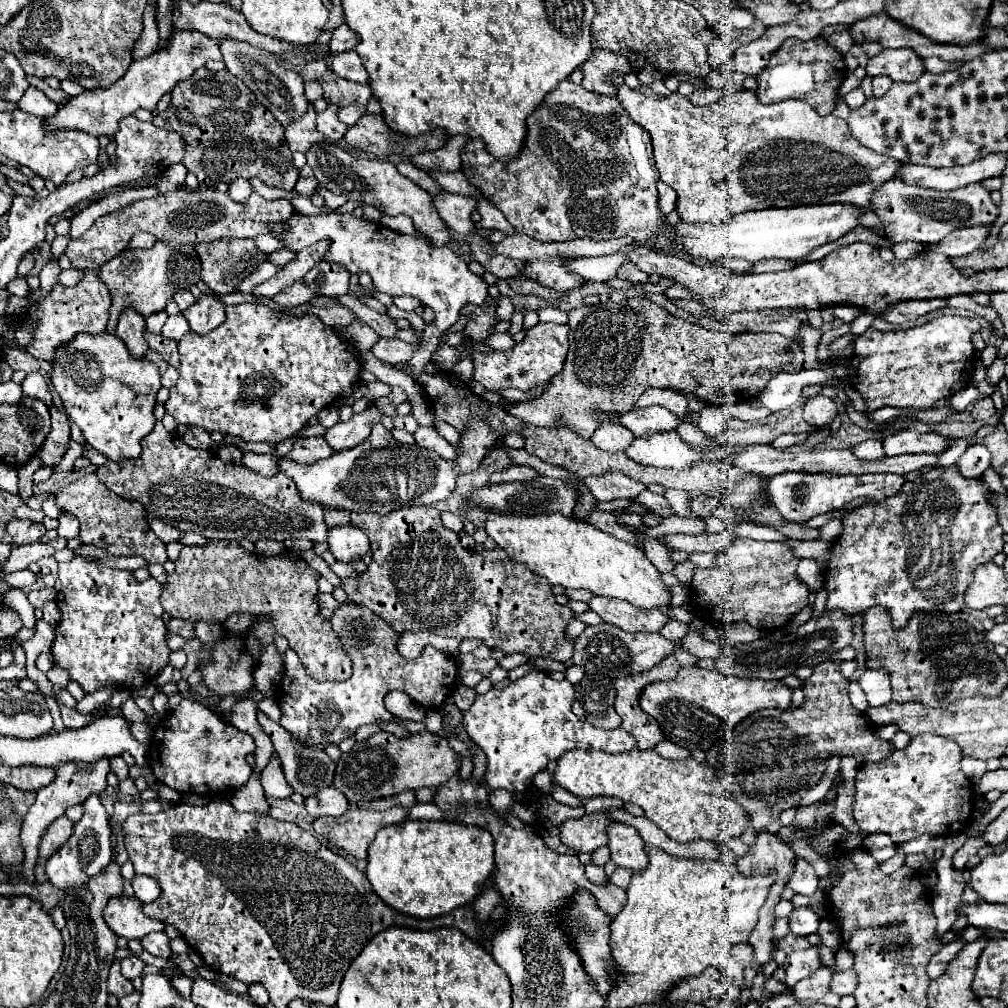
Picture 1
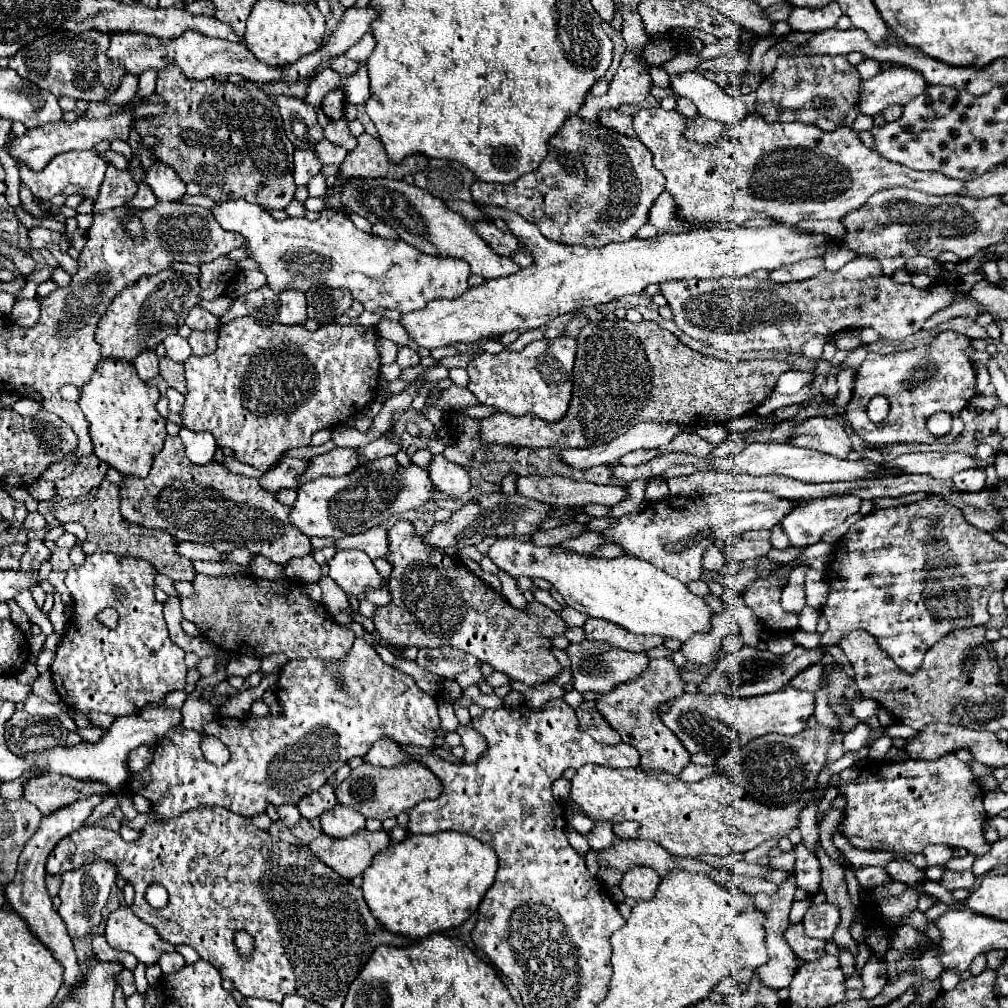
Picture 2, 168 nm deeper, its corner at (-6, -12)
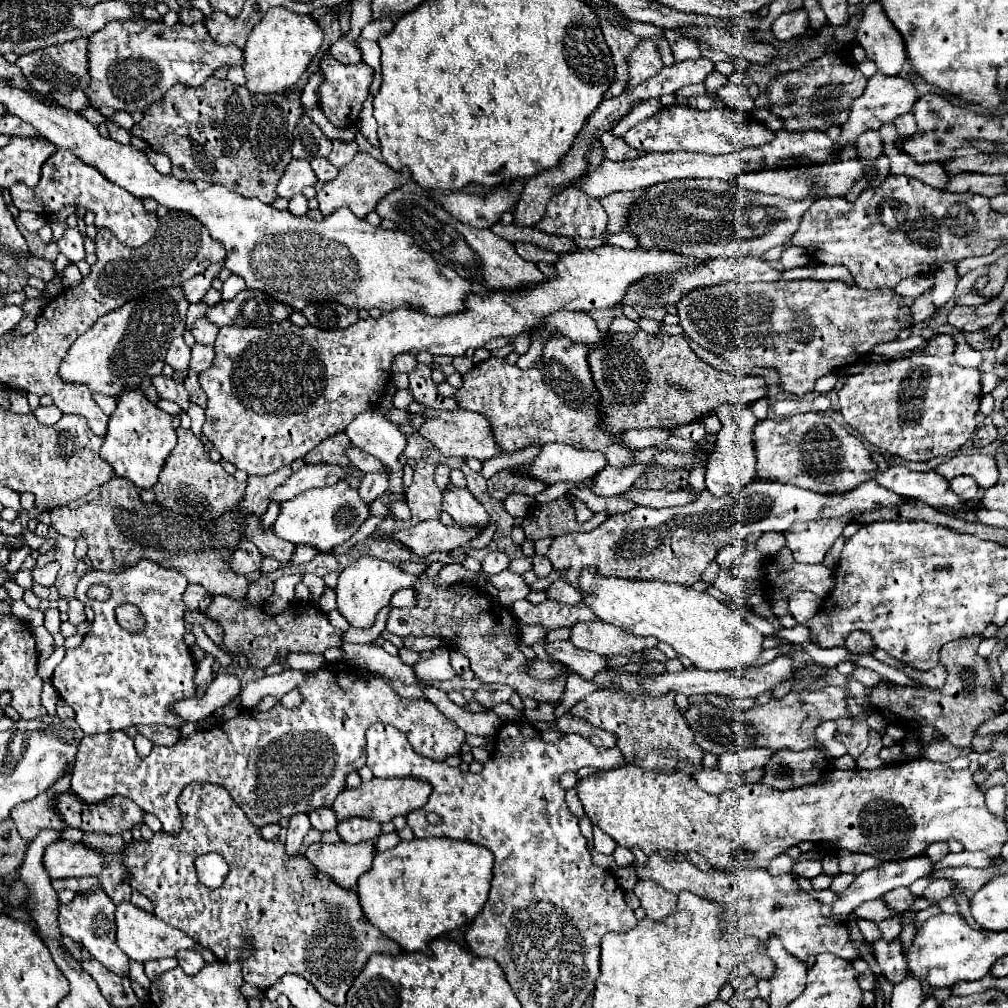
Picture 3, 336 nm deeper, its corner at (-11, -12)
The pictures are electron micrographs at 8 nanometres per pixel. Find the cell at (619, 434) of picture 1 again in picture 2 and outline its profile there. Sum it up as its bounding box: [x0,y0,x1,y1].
[620,449,658,465]

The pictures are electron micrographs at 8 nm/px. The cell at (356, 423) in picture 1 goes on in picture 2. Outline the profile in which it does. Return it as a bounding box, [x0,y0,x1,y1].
[298,447,358,485]

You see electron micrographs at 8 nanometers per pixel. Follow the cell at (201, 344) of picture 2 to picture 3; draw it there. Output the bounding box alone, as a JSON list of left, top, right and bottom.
[189,343,213,373]

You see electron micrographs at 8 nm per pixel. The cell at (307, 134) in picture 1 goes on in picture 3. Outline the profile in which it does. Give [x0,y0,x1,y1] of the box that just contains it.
[279,159,319,199]

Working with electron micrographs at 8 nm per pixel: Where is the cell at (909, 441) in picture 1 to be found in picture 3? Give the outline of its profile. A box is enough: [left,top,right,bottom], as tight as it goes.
[935,455,999,489]

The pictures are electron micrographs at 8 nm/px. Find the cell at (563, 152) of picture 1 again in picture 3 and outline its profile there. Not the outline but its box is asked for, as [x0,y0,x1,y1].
[601,189,645,235]

